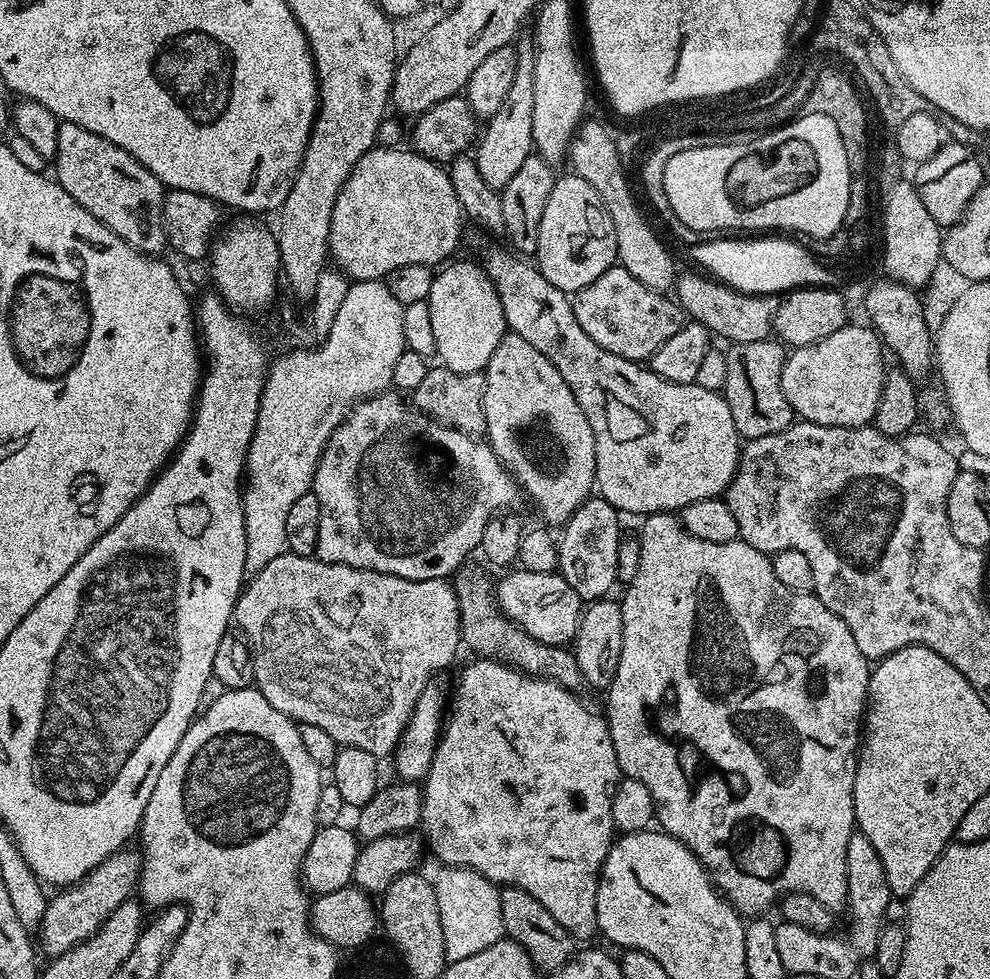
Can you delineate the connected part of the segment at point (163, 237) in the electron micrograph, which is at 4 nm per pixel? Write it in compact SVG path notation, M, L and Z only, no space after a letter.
M61 123L58 130L54 167L56 167L54 179L62 186L62 190L66 190L66 194L70 194L70 198L74 198L78 206L94 214L94 218L98 218L102 226L118 234L122 242L134 246L139 252L149 254L163 253L160 251L169 247L168 235L164 229L164 194L166 191L164 184L158 178L154 178L154 174L150 174L150 170L146 170L146 166L142 166L142 162L138 162L126 150L114 146L114 142L82 126Z

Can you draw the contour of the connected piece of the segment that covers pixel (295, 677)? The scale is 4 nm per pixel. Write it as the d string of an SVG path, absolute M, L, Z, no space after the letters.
M285 554L274 558L274 562L266 565L262 571L255 573L245 583L240 597L236 599L234 613L235 627L246 634L252 647L254 658L254 674L256 675L255 687L274 706L274 710L282 710L291 720L310 726L322 726L330 738L334 738L337 745L366 750L366 754L374 754L378 758L391 757L400 745L400 736L412 717L414 706L418 702L418 694L433 679L434 674L451 662L456 656L456 651L461 651L460 639L460 611L456 589L447 579L442 580L407 580L391 576L385 572L371 572L361 568L351 568L341 564L327 564L312 556L293 556Z

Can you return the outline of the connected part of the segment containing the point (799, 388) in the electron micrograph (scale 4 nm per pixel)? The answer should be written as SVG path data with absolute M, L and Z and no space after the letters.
M845 323L830 338L787 353L782 366L782 394L801 421L843 428L863 428L875 421L884 385L886 349L871 327L861 324Z

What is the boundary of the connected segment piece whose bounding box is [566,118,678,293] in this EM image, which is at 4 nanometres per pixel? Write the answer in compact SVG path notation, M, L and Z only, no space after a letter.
M591 118L585 119L576 129L571 144L568 145L567 163L572 163L571 171L580 176L600 196L606 214L614 222L616 235L616 259L619 267L630 270L638 282L650 286L650 290L667 293L678 279L678 271L672 265L672 256L664 249L662 241L656 237L654 229L648 225L646 217L640 213L636 200L632 197L632 188L628 185L628 176L624 173L624 164L620 161L620 152L612 141L612 136Z

